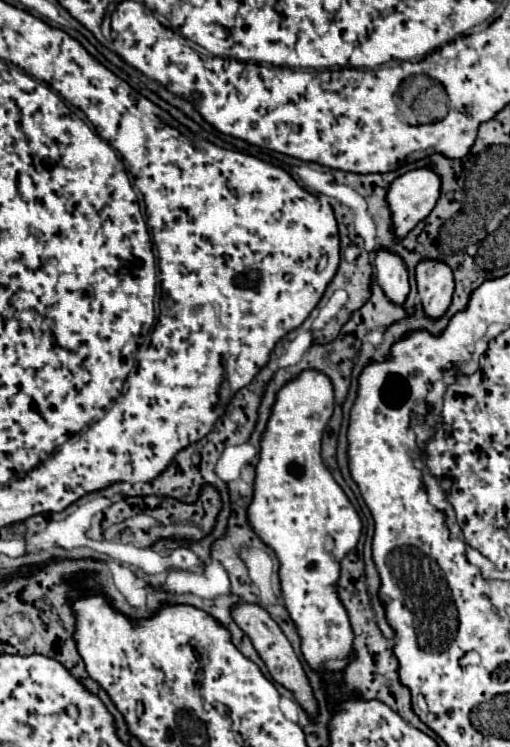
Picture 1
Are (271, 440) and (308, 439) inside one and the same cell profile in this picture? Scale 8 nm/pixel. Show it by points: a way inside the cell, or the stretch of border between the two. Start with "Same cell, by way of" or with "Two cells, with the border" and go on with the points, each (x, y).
Same cell, by way of (289, 441)

